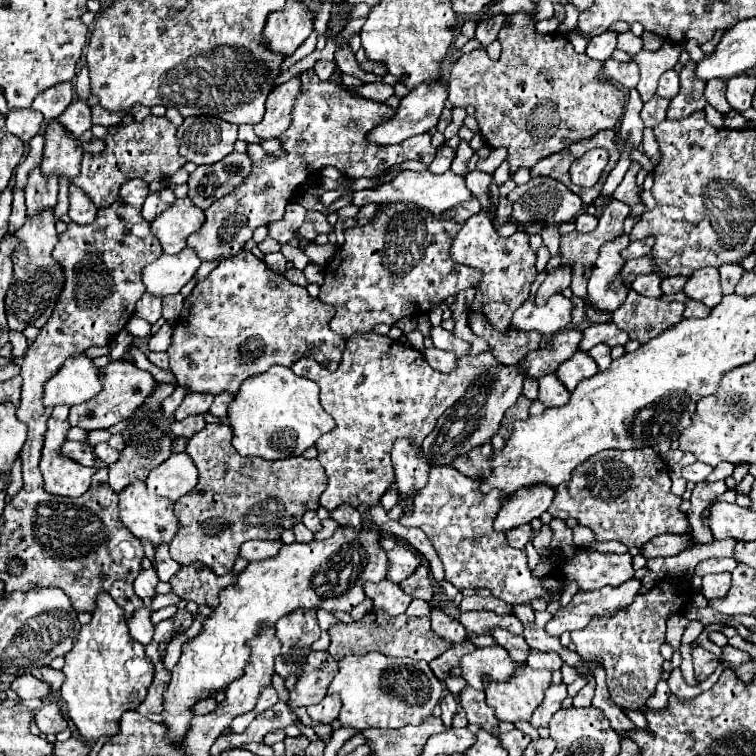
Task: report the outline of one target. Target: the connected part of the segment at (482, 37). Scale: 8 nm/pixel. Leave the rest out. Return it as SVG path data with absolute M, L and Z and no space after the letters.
M498 14L498 16L494 16L494 18L488 18L488 20L480 22L480 24L476 26L476 36L474 36L474 38L476 38L482 46L488 46L490 42L496 40L498 30L502 28L504 22L506 22L506 16L504 16L504 14Z

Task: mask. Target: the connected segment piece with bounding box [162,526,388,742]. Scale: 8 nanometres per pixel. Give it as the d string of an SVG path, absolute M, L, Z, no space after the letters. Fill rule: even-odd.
M338 526L338 530L328 538L328 540L310 540L310 542L292 542L288 546L282 546L280 554L276 558L268 558L268 560L260 560L260 562L250 562L250 566L238 574L238 584L236 586L228 586L226 590L220 592L220 604L218 608L214 608L214 612L210 614L210 618L204 622L204 630L188 640L182 646L182 656L172 672L172 680L168 684L168 690L164 694L164 710L162 710L162 718L164 724L170 730L170 736L180 742L190 726L192 720L192 706L198 702L198 696L204 690L222 690L226 688L230 682L234 682L236 678L242 676L244 666L248 664L250 658L250 648L248 648L248 640L258 634L258 630L262 628L260 624L264 622L266 626L274 626L282 616L304 608L324 608L328 612L332 610L340 610L340 612L350 612L354 606L358 606L364 600L364 590L362 584L366 580L372 582L380 582L386 578L386 570L388 570L388 558L386 552L382 550L382 534L374 528L362 528L362 530L354 530L348 526Z

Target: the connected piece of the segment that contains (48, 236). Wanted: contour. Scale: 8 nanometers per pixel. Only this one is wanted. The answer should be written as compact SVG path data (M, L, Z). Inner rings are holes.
M42 210L42 214L34 214L34 218L26 218L24 226L14 234L20 236L20 246L14 250L14 286L6 292L6 316L8 328L22 332L26 326L42 328L50 318L56 300L64 286L64 272L60 264L52 258L52 250L58 242L56 234L56 218L54 210Z

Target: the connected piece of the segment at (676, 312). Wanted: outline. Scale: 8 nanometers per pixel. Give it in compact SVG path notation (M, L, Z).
M630 290L626 302L616 312L612 312L612 322L620 330L628 332L630 340L646 344L650 338L678 324L682 320L682 312L682 302L666 304L660 298L644 298Z

